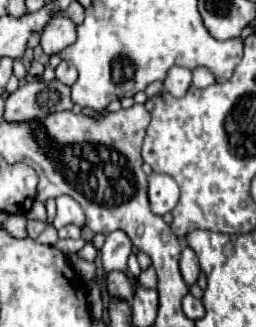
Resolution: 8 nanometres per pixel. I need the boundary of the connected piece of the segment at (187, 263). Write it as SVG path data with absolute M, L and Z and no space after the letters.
M187 246L183 252L181 252L181 274L183 274L183 280L187 286L195 284L197 282L197 276L199 276L199 260L195 256L195 252Z

